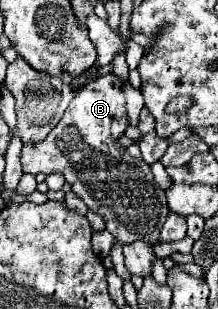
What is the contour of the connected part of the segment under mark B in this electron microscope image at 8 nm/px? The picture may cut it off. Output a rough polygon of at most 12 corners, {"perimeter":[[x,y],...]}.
{"perimeter":[[114,73],[76,91],[22,171],[62,173],[122,245],[158,243],[166,191],[118,141]]}

